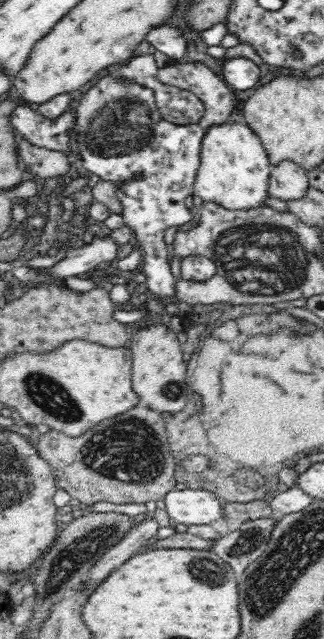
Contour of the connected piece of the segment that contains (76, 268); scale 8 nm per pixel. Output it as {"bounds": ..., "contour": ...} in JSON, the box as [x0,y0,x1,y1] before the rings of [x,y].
{"bounds":[39,232,119,279],"contour":[[[108,232],[102,238],[94,238],[91,244],[86,244],[82,248],[71,249],[64,259],[51,268],[39,268],[39,271],[59,277],[61,279],[68,276],[78,276],[79,274],[94,272],[95,266],[101,262],[115,263],[119,245],[113,238],[108,236]]]}

